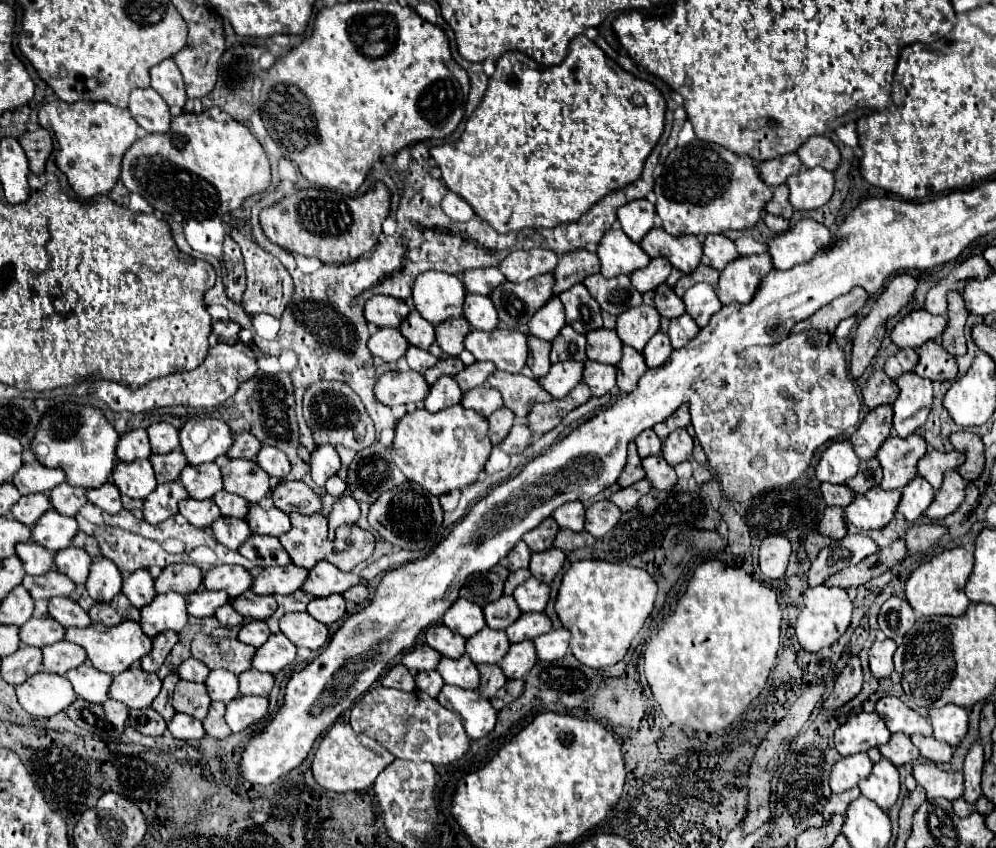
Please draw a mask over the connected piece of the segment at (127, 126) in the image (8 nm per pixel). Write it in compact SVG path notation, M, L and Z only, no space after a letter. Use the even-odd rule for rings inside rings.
M53 101L45 105L49 125L53 129L53 137L57 143L55 161L59 169L67 175L73 191L81 197L95 197L109 193L119 175L121 161L129 147L137 141L139 125L133 121L127 109L109 105L109 103L63 103Z

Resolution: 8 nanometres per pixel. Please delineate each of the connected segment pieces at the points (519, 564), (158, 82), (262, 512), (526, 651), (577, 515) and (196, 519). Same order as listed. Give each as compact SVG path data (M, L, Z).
M519 541L519 543L515 545L513 553L509 553L509 555L501 561L501 565L513 573L513 571L517 571L517 569L527 569L527 567L529 567L529 561L531 561L531 551L529 551L529 547L525 545L525 541Z
M169 59L151 69L151 87L167 101L169 107L179 107L179 109L185 107L187 101L185 81L175 61Z
M253 505L253 513L249 513L247 523L251 525L253 533L259 535L271 535L271 537L281 537L291 529L289 515L279 511L277 507L273 509L263 509L259 505Z
M521 641L509 647L509 653L501 661L501 669L505 671L507 679L521 679L531 671L535 663L537 653L533 641Z
M573 501L573 503L565 503L559 509L553 511L553 519L557 519L557 523L563 529L571 529L571 531L583 531L585 529L585 507L581 501Z
M185 499L181 501L181 511L179 511L191 525L195 527L211 527L219 517L221 511L215 505L213 499L205 499L205 501L197 501L197 499Z

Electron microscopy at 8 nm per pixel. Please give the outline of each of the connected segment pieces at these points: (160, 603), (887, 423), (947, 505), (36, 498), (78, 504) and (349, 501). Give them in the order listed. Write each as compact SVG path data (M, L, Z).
M179 593L157 595L153 605L141 609L141 629L153 639L163 631L181 631L189 621L187 601Z
M881 405L879 409L871 409L865 421L859 425L855 435L855 453L861 461L869 461L877 455L885 437L891 437L893 429L893 407Z
M957 471L945 473L943 487L937 491L933 505L925 511L925 515L937 521L937 519L945 519L947 515L955 513L957 507L965 501L965 485L967 485L965 479Z
M35 493L35 495L25 495L21 497L21 501L17 501L17 505L13 505L11 515L21 521L27 527L33 527L39 517L51 509L51 501L47 495L43 493Z
M65 483L51 491L51 501L53 501L53 509L59 511L61 515L75 517L79 509L87 503L87 495L85 495L85 489L71 487L69 483Z
M339 497L329 515L329 529L339 529L345 525L355 525L361 515L359 503L353 497Z

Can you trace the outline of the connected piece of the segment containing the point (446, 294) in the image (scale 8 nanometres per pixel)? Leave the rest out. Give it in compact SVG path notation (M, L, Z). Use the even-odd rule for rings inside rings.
M425 271L413 285L415 309L433 325L463 317L467 289L457 275Z

